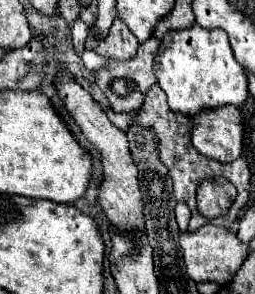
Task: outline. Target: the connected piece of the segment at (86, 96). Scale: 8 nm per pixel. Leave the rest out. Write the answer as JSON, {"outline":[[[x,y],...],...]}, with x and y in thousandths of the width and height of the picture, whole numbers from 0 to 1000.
{"outline":[[[231,224],[231,252],[216,265],[216,299],[247,347],[255,381],[294,408],[294,422],[310,429],[333,476],[396,524],[404,612],[388,633],[388,667],[380,667],[388,701],[404,707],[404,721],[420,728],[435,762],[451,762],[451,776],[545,796],[545,782],[569,776],[561,701],[553,701],[561,687],[553,687],[553,653],[545,653],[545,619],[537,619],[537,571],[514,551],[490,456],[427,415],[427,401],[412,395],[396,361],[357,333],[357,320],[310,279],[294,279],[286,252],[255,224]]]}

